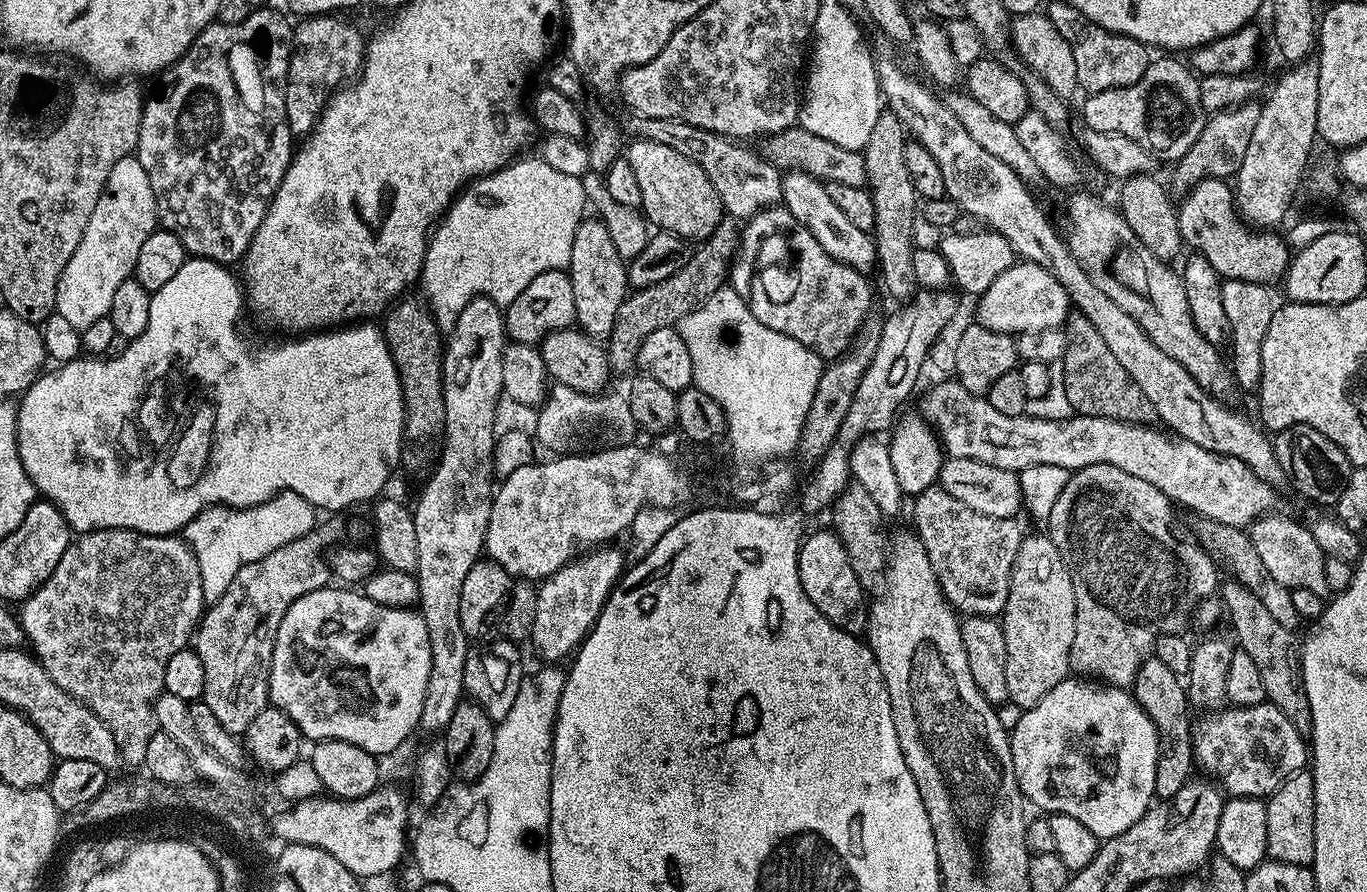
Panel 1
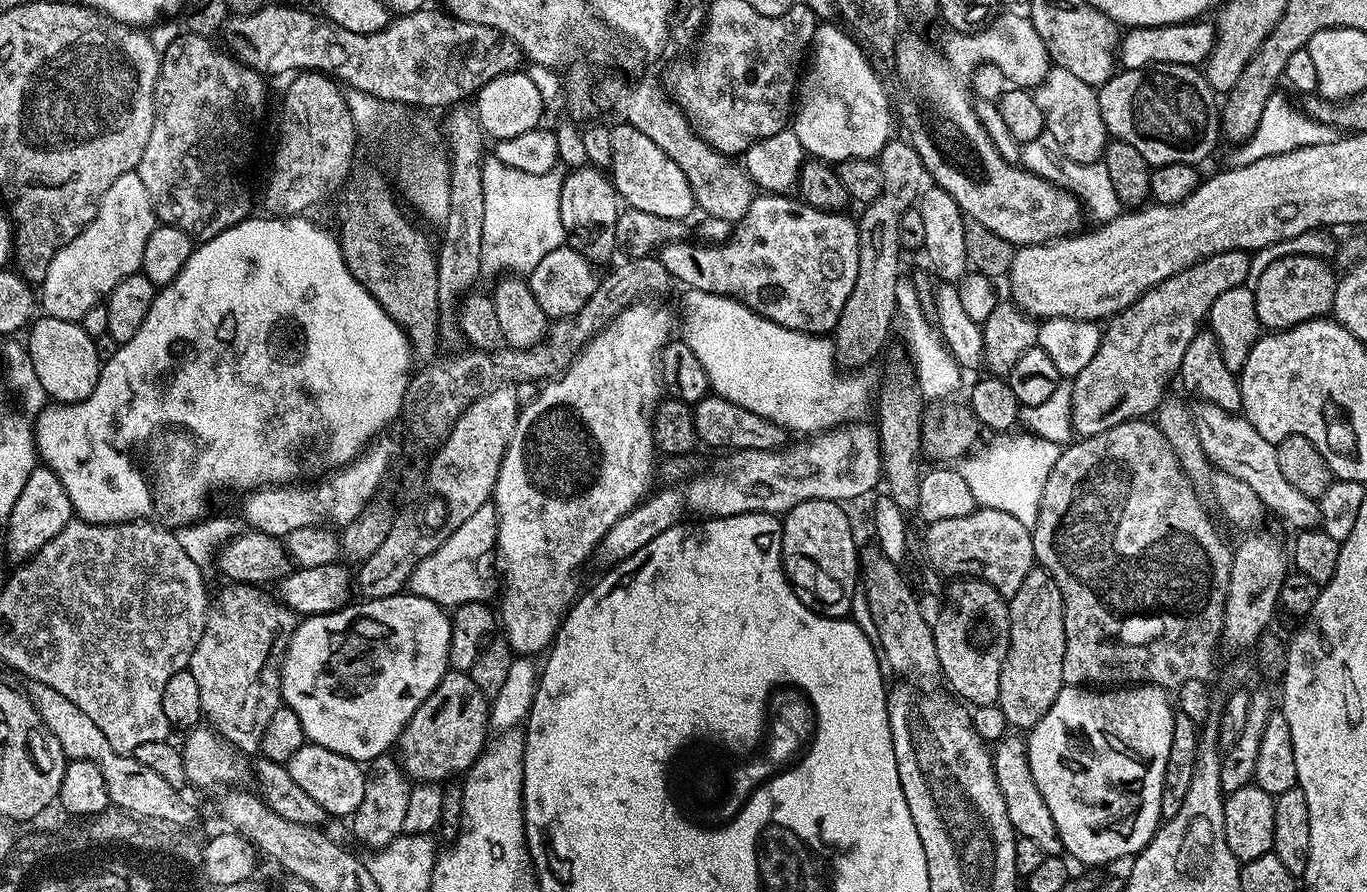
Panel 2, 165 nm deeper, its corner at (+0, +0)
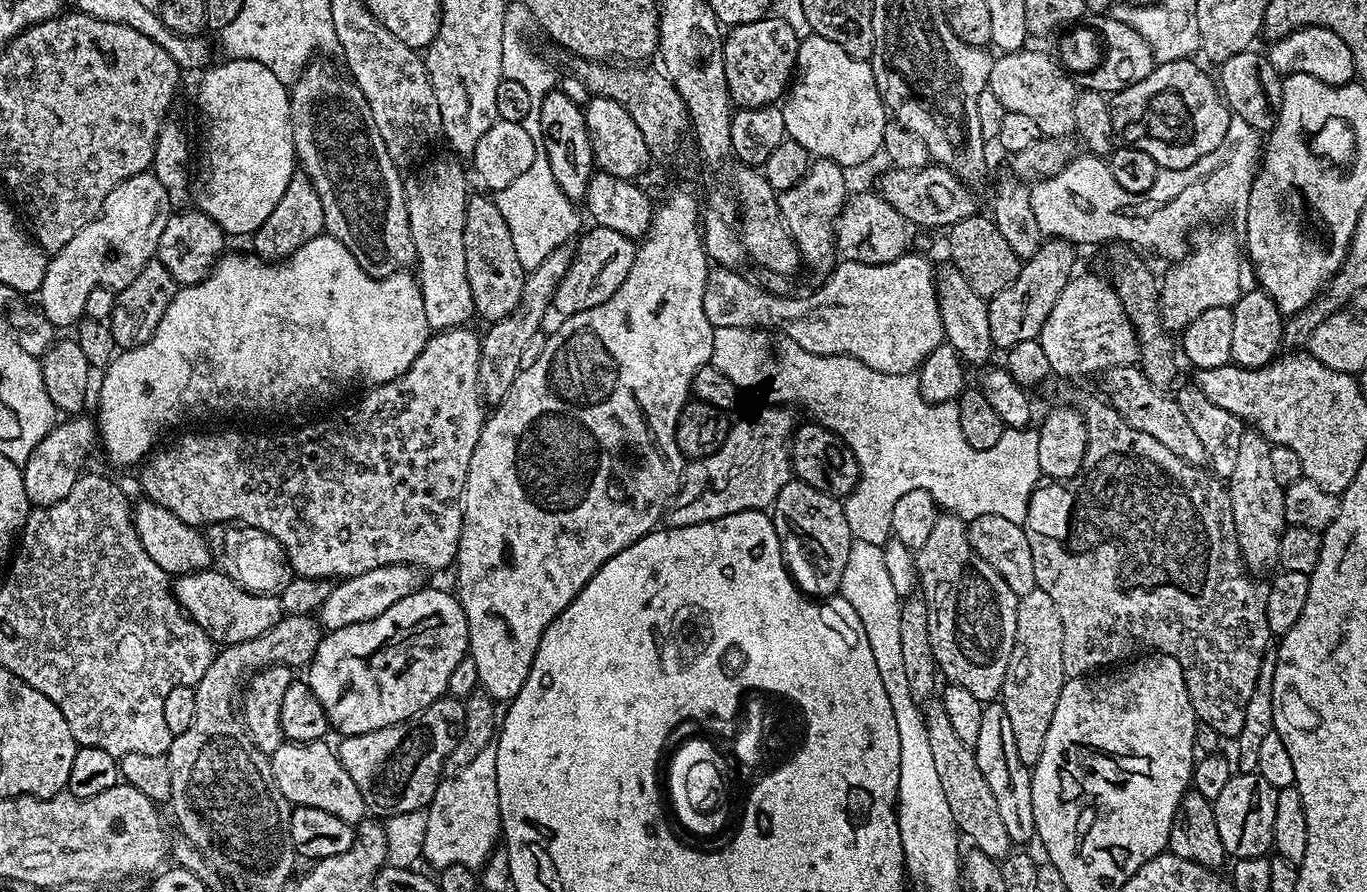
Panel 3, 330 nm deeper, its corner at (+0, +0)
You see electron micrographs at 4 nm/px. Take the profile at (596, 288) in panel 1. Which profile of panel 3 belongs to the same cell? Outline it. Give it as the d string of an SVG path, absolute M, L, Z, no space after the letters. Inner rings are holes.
M558 90L549 92L541 104L541 130L543 138L542 155L550 162L550 170L554 174L554 182L558 182L558 186L562 186L562 194L566 194L566 198L570 198L574 202L583 201L586 188L594 171L592 147L590 146L590 138L586 130L583 107L570 102L570 98L566 98L566 94L562 94Z

